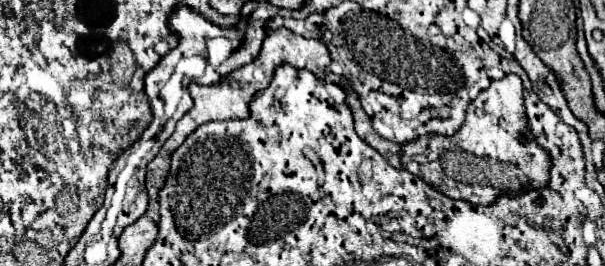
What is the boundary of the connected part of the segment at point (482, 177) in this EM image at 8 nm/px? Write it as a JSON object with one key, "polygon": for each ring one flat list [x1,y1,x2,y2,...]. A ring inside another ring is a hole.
{"polygon":[[508,74,502,80,494,80,490,88,482,90,476,100,470,102,466,112,466,122,462,128,452,136,444,138,420,138,416,142,398,144,382,138,372,128,370,116,362,110,362,106,356,106,352,102,350,106,356,122,356,134,370,144,374,150,378,150,384,158,388,154,396,154,392,158,392,166,400,170,408,170,414,176,420,178,424,170,416,166,416,162,400,162,400,158,428,158,428,154,448,154,448,158,440,158,440,166,444,170,444,184,440,184,440,192,454,200,466,200,472,204,490,206,500,196,520,196,528,190,540,190,548,186,550,180,550,168,552,168,552,156,536,142,534,134,530,132,526,124,526,108,522,98,522,82,516,74],[458,150,468,154,458,154]]}

